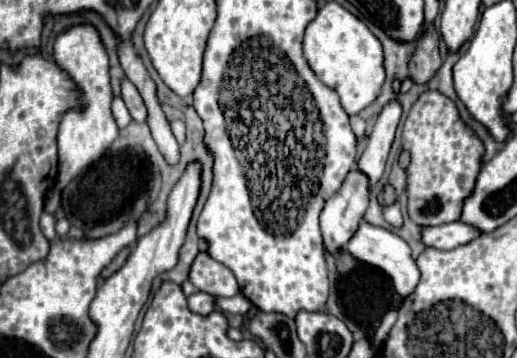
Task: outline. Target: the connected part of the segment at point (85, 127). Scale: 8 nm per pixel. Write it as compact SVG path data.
M91 25L71 27L69 31L61 33L55 39L53 57L59 69L63 69L71 81L75 83L77 91L81 93L83 109L69 109L59 125L57 135L57 147L59 147L59 177L57 185L63 189L69 185L85 167L91 167L101 155L109 149L109 143L115 141L119 135L119 129L111 115L111 85L109 85L109 59L101 45L99 33Z

